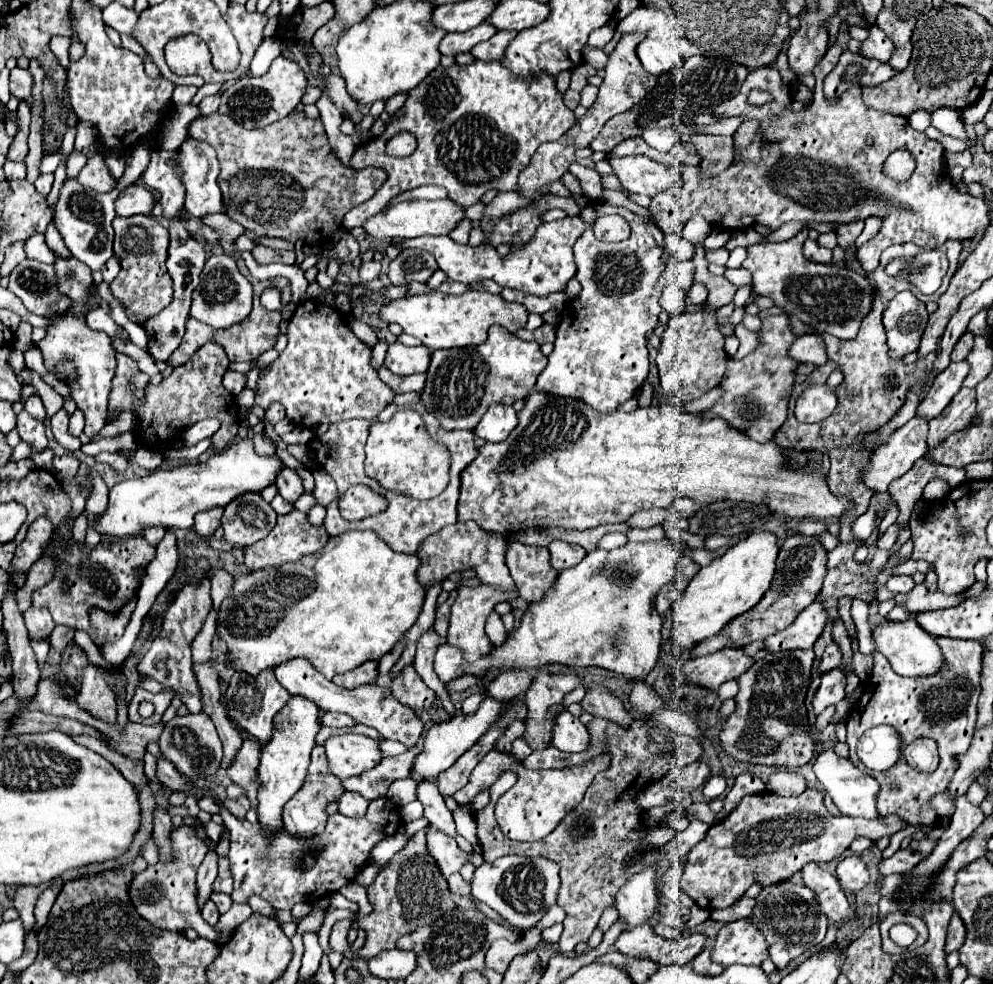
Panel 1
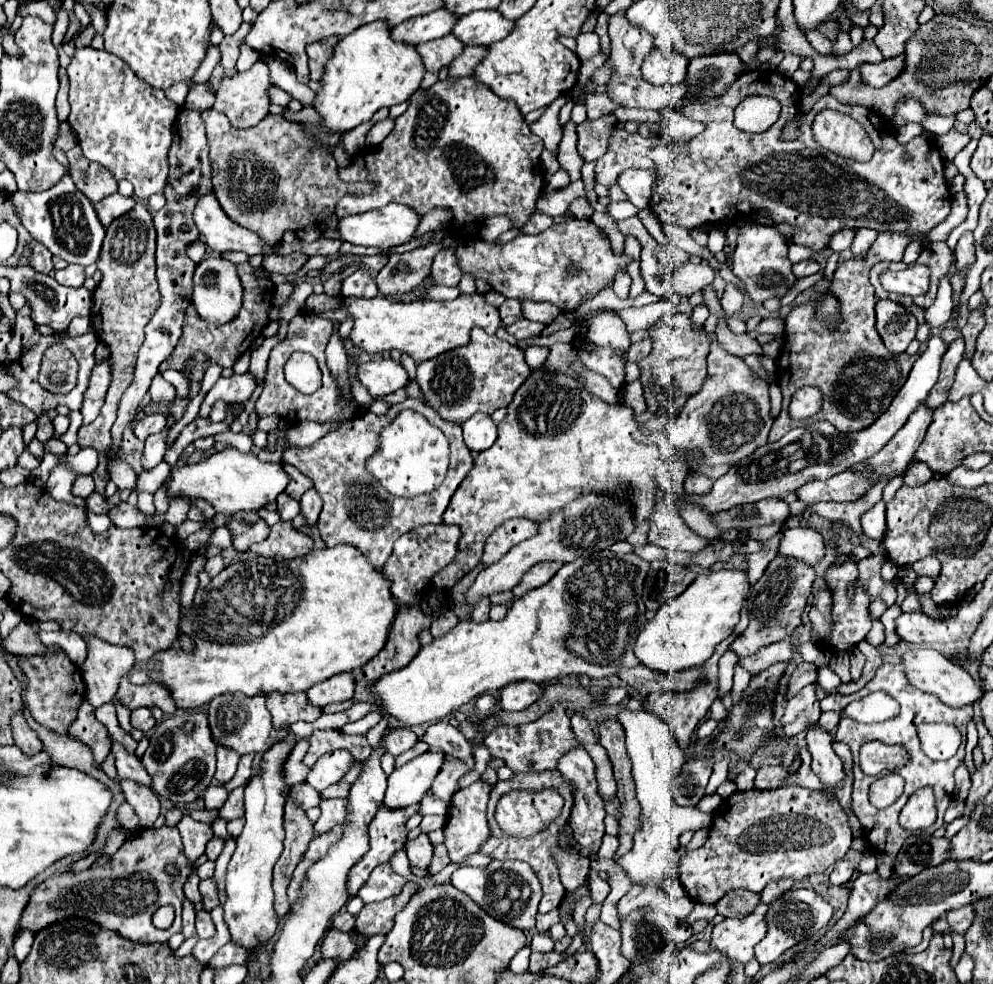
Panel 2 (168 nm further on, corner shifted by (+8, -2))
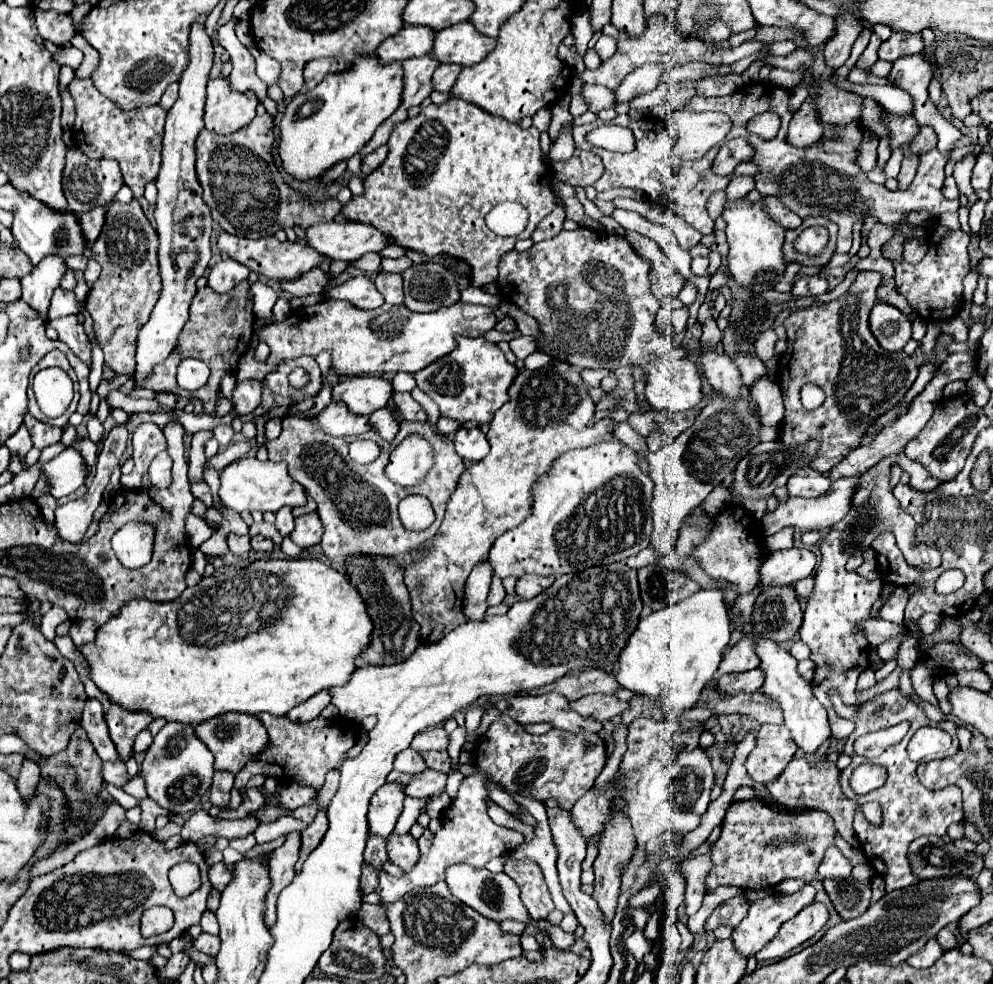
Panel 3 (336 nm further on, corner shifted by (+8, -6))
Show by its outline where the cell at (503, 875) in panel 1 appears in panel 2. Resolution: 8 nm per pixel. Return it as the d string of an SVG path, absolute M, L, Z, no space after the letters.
M492 860L486 868L460 866L458 870L454 870L450 882L460 892L468 894L480 908L484 908L496 920L500 920L512 928L520 928L520 930L534 928L536 914L538 914L538 902L542 898L542 886L526 862Z

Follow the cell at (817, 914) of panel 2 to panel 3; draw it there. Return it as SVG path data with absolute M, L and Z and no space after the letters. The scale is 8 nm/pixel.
M822 902L808 904L792 920L782 924L780 932L756 954L756 960L762 964L762 962L772 962L782 958L792 948L810 940L822 926L826 926L828 918L830 914Z

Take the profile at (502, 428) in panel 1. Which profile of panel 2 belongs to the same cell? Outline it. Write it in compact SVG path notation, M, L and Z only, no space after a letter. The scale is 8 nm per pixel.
M474 414L470 420L462 424L464 430L464 444L472 452L482 452L490 448L496 440L496 424L490 420L488 414Z

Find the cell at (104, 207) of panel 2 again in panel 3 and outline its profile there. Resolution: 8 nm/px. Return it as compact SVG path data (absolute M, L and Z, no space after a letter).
M98 206L98 208L92 208L90 212L80 216L80 224L84 224L84 234L88 236L88 242L94 242L98 238L98 234L102 232L106 212L108 212L106 206Z

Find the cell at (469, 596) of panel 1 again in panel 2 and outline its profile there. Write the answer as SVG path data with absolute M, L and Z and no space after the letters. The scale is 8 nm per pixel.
M584 492L584 496L578 496L576 500L572 500L572 504L566 504L560 512L554 512L548 520L538 522L536 536L512 546L510 552L506 552L500 558L500 562L480 572L474 586L466 594L468 606L472 608L480 596L512 590L516 582L528 572L528 568L532 568L538 562L568 564L568 562L574 562L576 558L592 556L596 552L610 548L614 542L626 540L634 532L634 528L636 528L636 522L632 520L632 508L628 508L628 504L620 504L620 502L614 504L612 496Z

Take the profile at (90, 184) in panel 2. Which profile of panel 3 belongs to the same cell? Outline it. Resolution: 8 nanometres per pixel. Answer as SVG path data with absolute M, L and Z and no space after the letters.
M70 148L66 152L64 194L68 200L68 208L72 208L72 212L78 212L80 216L96 206L110 204L120 188L122 188L122 174L116 160L88 160L78 148Z

